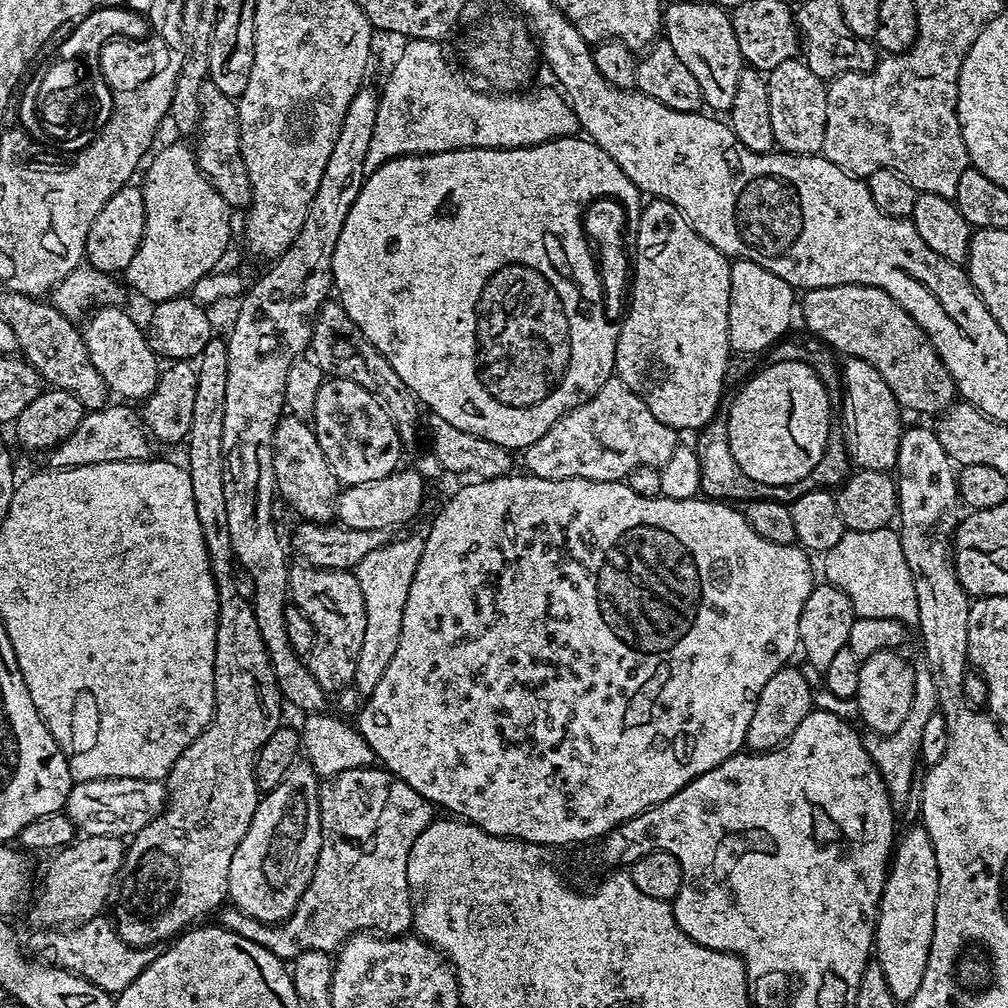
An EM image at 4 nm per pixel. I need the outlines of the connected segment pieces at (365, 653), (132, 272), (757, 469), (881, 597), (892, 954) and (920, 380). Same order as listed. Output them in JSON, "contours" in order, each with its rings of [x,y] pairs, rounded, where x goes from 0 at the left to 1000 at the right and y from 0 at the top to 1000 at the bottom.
{"contours":[[[[401,532],[398,536],[378,539],[376,544],[367,546],[363,554],[355,557],[351,566],[355,573],[355,581],[359,581],[359,593],[363,597],[363,629],[359,632],[359,646],[355,648],[355,661],[351,681],[359,688],[367,688],[375,677],[379,677],[379,669],[383,661],[387,661],[387,653],[391,653],[391,645],[395,645],[395,629],[399,629],[399,605],[403,605],[403,589],[407,589],[407,577],[411,577],[411,565],[415,565],[415,558],[419,554],[421,532]]],[[[167,143],[164,147],[156,146],[153,154],[146,160],[143,171],[143,203],[145,204],[145,224],[141,232],[139,246],[129,256],[129,264],[123,267],[122,277],[127,277],[127,282],[139,294],[144,294],[150,300],[168,298],[174,294],[189,291],[190,285],[201,274],[207,273],[215,265],[214,261],[222,254],[226,246],[226,237],[230,234],[231,207],[208,185],[208,181],[200,173],[194,161],[194,155],[189,146],[183,143]]],[[[774,357],[756,366],[739,379],[738,386],[723,400],[722,438],[728,456],[741,473],[748,474],[748,478],[760,479],[768,486],[793,476],[801,477],[823,439],[821,428],[825,425],[826,398],[805,361],[794,357]]],[[[884,523],[871,526],[838,527],[831,540],[816,549],[816,574],[843,593],[843,601],[855,613],[887,613],[899,621],[911,616],[911,589],[899,554],[895,551],[892,527]]],[[[905,820],[909,821],[903,822],[897,830],[894,828],[888,838],[873,892],[873,906],[869,908],[867,952],[875,958],[875,966],[879,966],[879,975],[883,977],[883,986],[887,986],[891,994],[907,990],[907,986],[911,986],[911,978],[915,978],[915,966],[919,966],[919,954],[927,931],[927,903],[931,899],[931,851],[927,847],[927,835],[918,821]]],[[[854,282],[803,286],[793,299],[792,310],[793,313],[794,310],[798,313],[799,323],[811,333],[807,333],[811,338],[828,347],[834,354],[846,353],[863,359],[863,363],[867,363],[867,367],[871,367],[871,371],[879,375],[879,383],[883,383],[894,406],[932,411],[949,396],[948,379],[938,367],[935,355],[931,355],[923,335],[917,330],[915,323],[911,323],[911,319],[907,319],[907,315],[903,315],[903,312],[895,308],[895,304],[891,304],[891,300],[887,300],[887,296],[879,292],[879,288]]]]}

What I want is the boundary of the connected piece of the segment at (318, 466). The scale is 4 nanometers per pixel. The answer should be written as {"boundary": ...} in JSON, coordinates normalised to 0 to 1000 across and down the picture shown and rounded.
{"boundary":[[[283,412],[272,427],[270,449],[276,491],[287,500],[294,512],[298,511],[299,517],[324,521],[333,511],[333,494],[337,490],[339,481],[334,476],[331,466],[327,466],[327,458],[323,458],[323,450],[319,450],[319,442],[315,442],[315,435],[309,420],[305,417],[297,417],[295,413]]]}

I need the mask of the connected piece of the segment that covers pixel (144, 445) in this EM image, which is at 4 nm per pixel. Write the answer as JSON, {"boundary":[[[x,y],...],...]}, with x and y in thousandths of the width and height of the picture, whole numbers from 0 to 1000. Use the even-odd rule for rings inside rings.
{"boundary":[[[112,400],[110,403],[84,408],[81,419],[73,423],[73,431],[66,433],[63,438],[47,449],[46,455],[49,456],[49,461],[52,464],[76,464],[93,462],[97,458],[148,455],[152,451],[152,438],[141,420],[140,410],[136,406],[134,409],[131,406],[134,404],[126,400],[115,400],[119,401]]]}

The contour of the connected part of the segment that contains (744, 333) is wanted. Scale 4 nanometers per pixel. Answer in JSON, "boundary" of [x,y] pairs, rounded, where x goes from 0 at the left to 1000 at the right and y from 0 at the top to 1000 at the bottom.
{"boundary":[[[730,256],[725,264],[723,346],[727,350],[754,349],[781,331],[792,302],[791,291],[786,283],[772,276],[772,272],[764,272],[760,264],[752,264],[752,260]]]}

